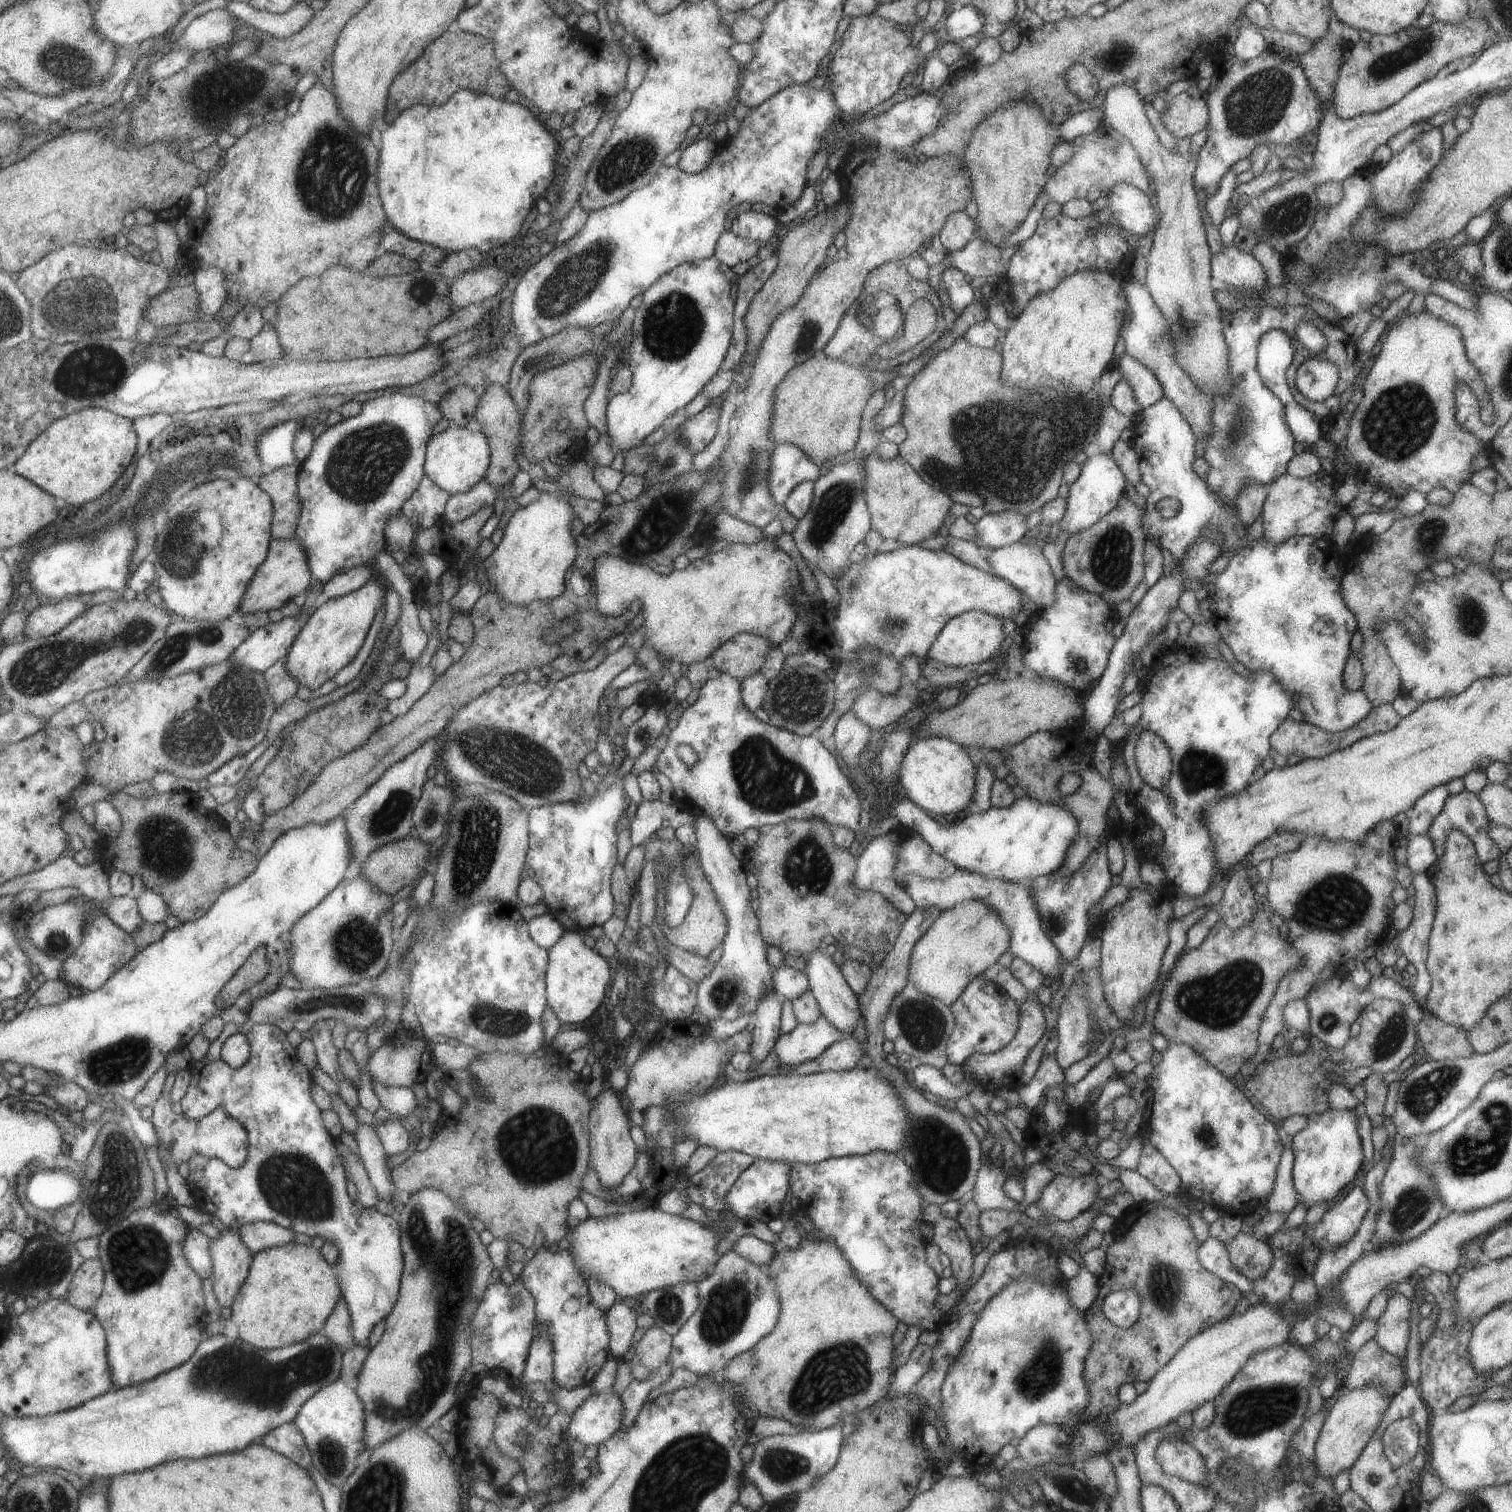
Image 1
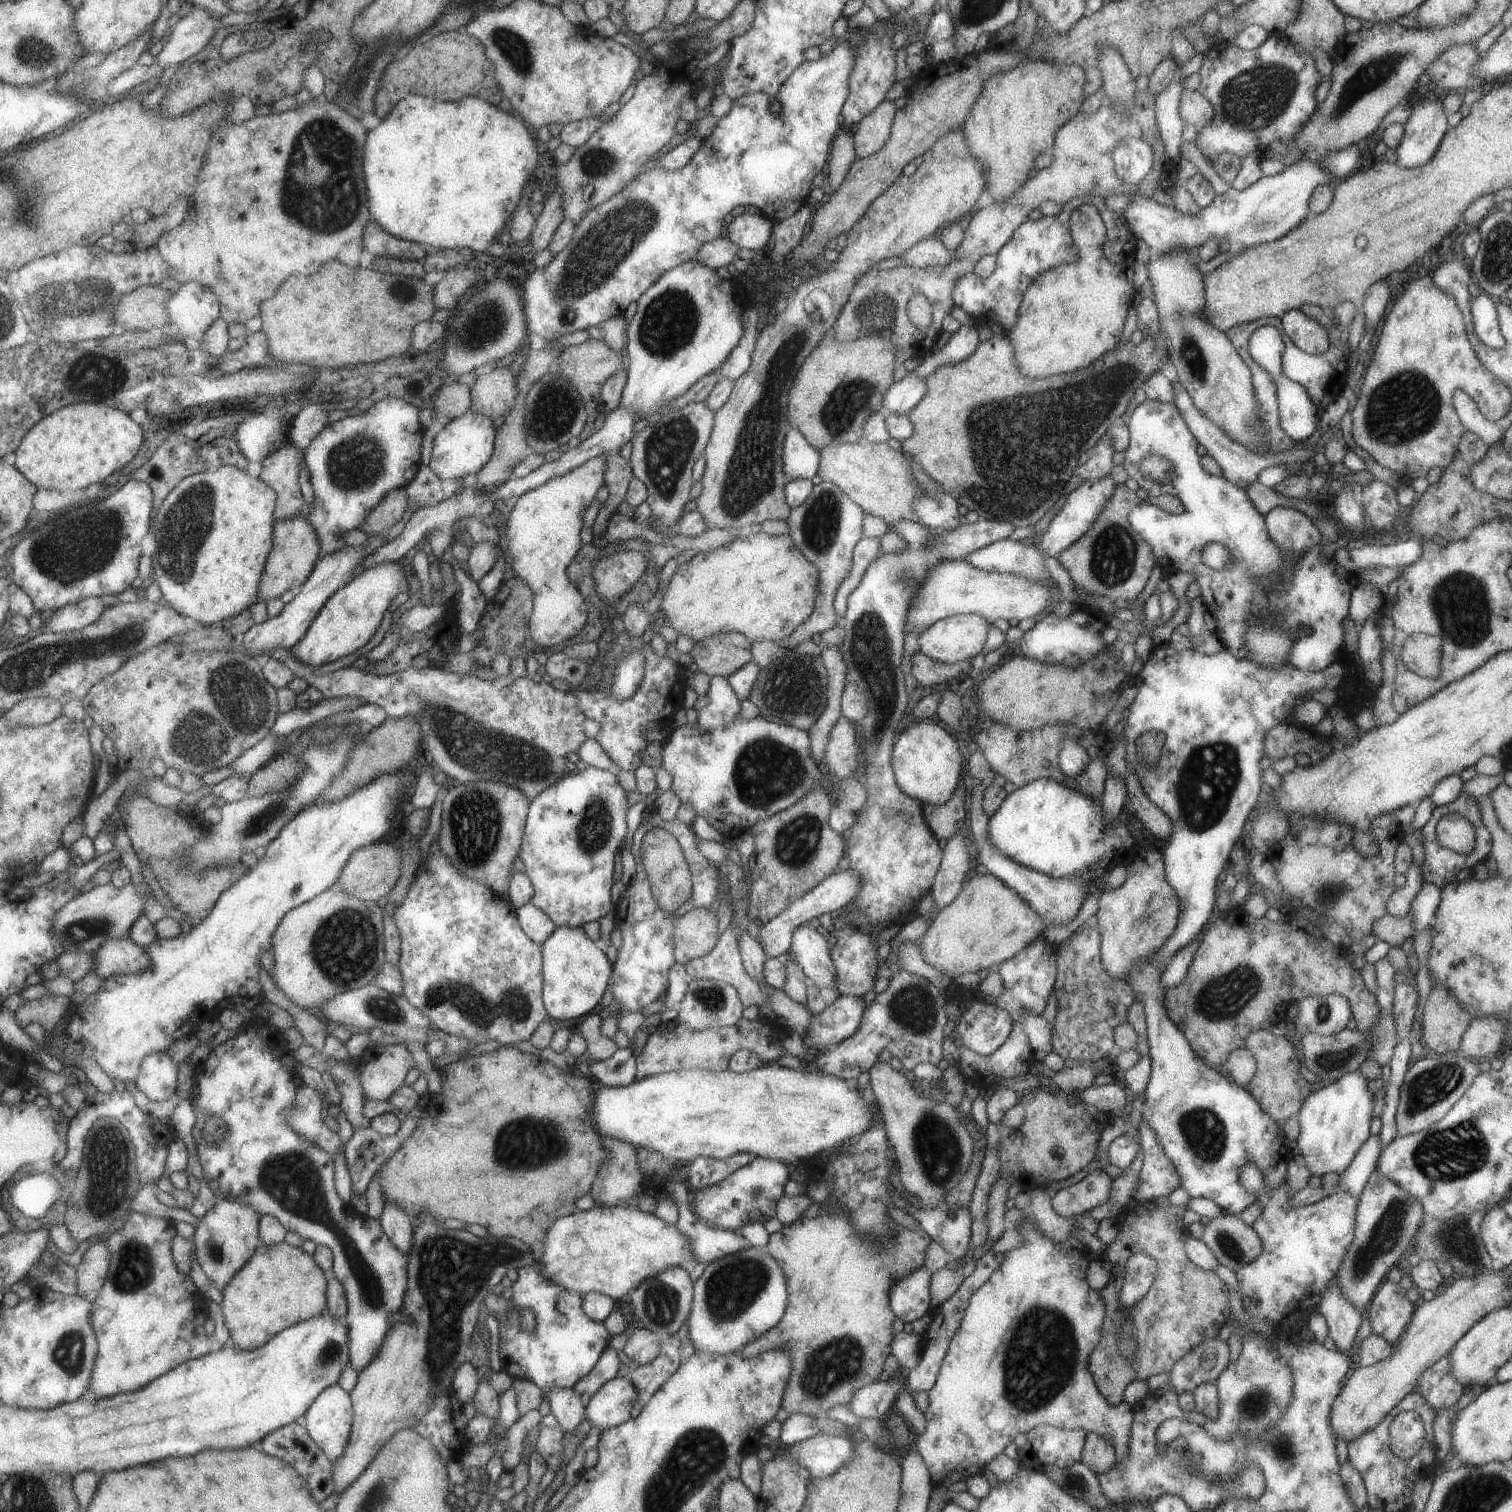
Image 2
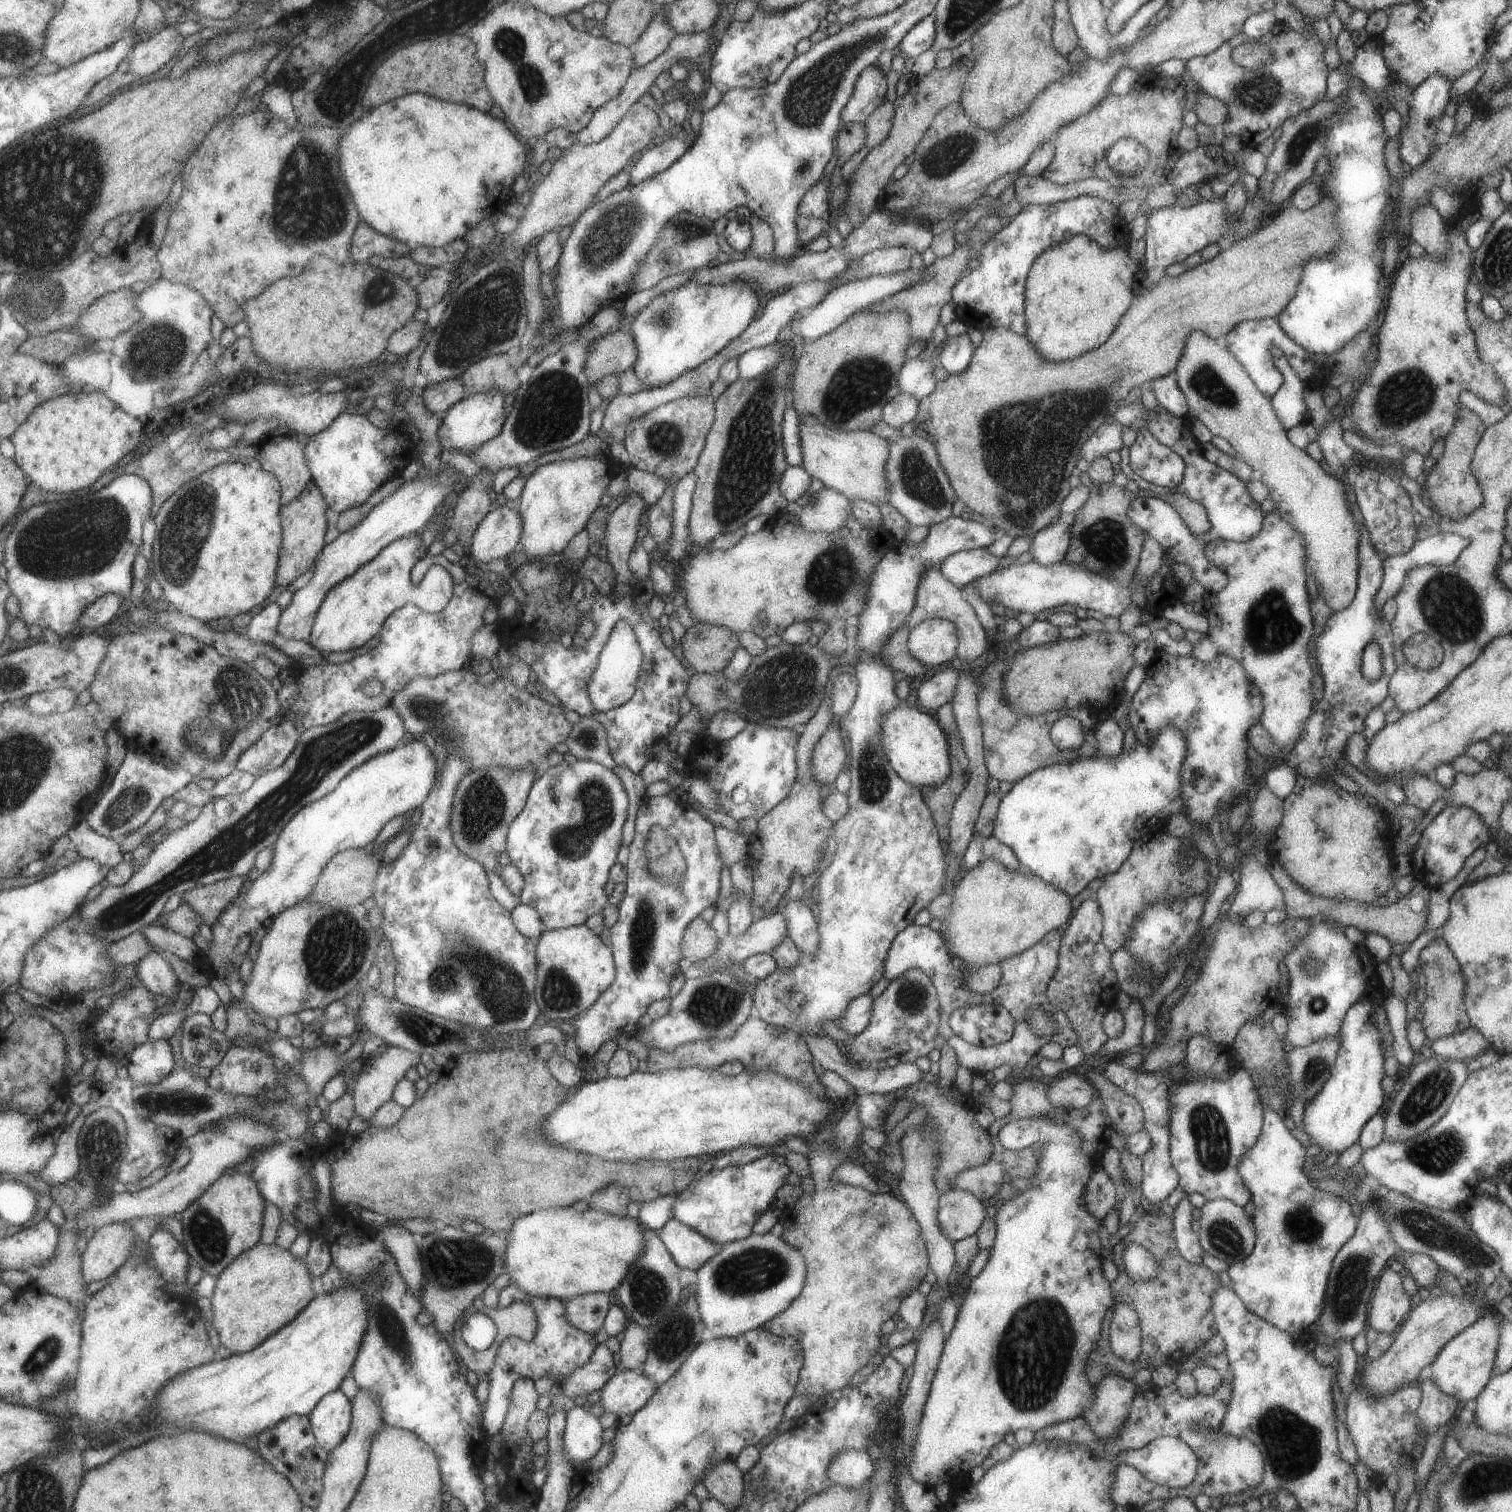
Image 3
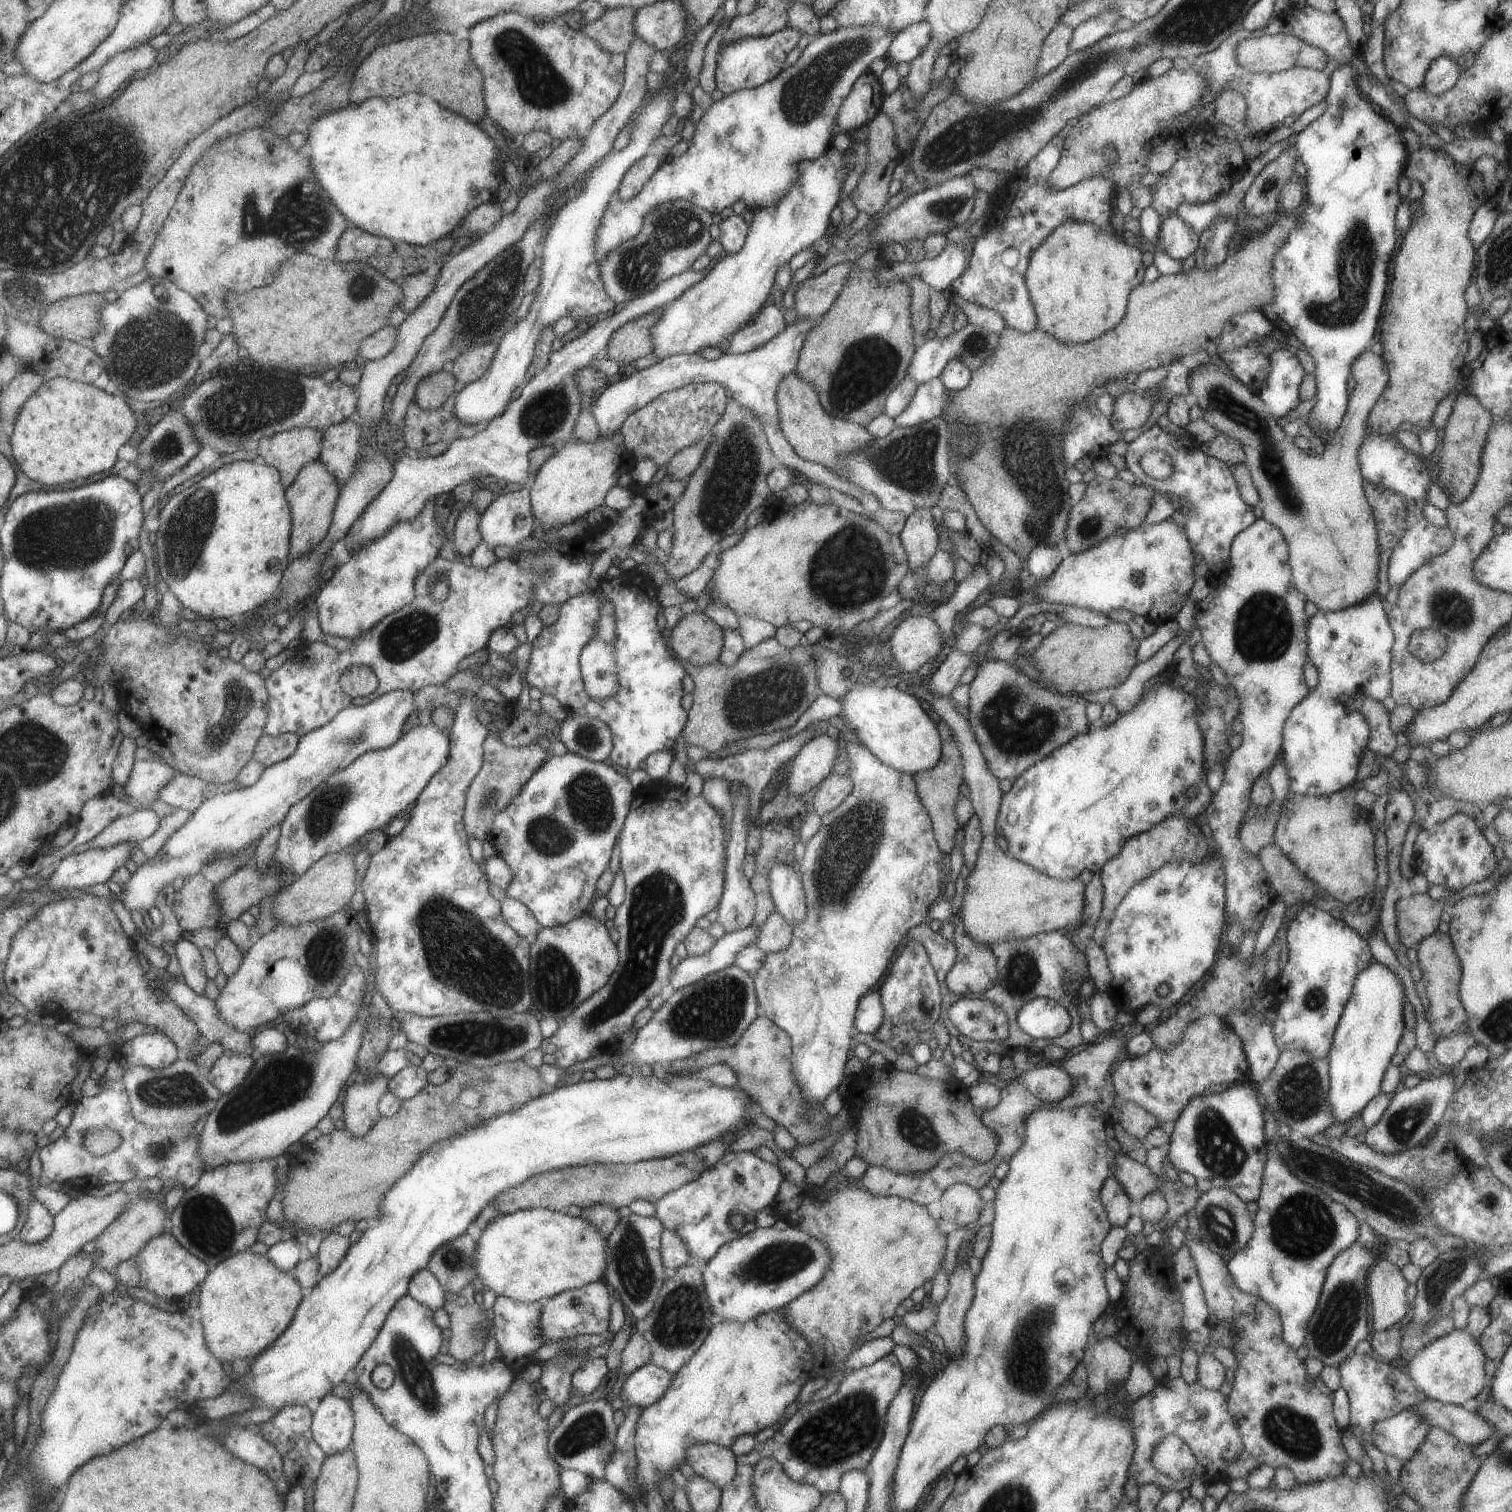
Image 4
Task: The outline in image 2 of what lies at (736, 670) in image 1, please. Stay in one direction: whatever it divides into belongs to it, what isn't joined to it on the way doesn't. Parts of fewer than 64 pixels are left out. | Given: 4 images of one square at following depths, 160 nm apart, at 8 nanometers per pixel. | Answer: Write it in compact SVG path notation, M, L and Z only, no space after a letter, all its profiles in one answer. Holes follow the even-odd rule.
M719 633L694 642L689 654L696 671L726 677L752 659L751 645L742 634Z

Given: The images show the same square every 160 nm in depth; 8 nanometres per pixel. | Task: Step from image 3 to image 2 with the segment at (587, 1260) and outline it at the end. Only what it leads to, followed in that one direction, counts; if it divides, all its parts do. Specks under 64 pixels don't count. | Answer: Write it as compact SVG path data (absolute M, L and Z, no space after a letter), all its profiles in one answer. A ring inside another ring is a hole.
M625 1204L612 1207L596 1205L588 1211L575 1210L573 1214L554 1220L547 1229L542 1241L542 1252L535 1261L543 1263L541 1274L559 1287L581 1295L591 1291L600 1292L615 1300L637 1288L643 1279L657 1276L657 1273L666 1268L688 1269L695 1263L689 1240L674 1224L662 1221L653 1213L642 1212L637 1207L628 1207Z

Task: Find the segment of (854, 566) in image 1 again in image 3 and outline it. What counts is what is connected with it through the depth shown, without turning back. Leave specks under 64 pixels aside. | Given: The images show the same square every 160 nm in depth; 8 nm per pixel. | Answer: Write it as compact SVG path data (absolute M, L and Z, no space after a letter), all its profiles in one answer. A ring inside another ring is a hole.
M1031 560L1022 564L1012 563L977 577L972 581L972 588L985 604L1001 604L1010 616L1020 612L1036 614L1043 609L1071 604L1077 608L1101 612L1107 617L1118 617L1129 606L1132 584L1126 587L1117 581L1108 581L1097 573L1065 560L1047 566Z

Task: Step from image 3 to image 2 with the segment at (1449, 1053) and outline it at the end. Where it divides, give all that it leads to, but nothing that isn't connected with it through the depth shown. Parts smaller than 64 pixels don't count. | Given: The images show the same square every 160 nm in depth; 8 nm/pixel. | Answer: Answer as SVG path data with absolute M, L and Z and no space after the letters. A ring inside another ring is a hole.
M1496 1016L1472 1018L1460 1040L1459 1053L1470 1059L1486 1060L1501 1053L1506 1022Z

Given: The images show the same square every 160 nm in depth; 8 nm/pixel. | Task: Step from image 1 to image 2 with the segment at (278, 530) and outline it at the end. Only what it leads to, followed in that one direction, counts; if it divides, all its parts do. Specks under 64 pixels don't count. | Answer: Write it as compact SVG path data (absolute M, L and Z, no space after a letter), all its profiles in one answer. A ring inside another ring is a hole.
M286 442L283 448L272 452L260 462L258 479L268 484L276 494L274 522L297 517L307 508L298 483L297 465L302 454L293 444Z

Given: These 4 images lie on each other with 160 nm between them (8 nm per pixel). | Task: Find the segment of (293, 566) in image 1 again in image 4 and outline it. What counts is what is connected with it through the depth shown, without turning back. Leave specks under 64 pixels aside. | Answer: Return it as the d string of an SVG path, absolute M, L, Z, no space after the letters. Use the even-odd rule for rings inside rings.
M311 460L299 468L293 483L285 489L285 500L291 512L291 536L289 538L289 561L317 546L317 542L327 534L333 508L337 501L339 486L333 474L325 470L321 460Z

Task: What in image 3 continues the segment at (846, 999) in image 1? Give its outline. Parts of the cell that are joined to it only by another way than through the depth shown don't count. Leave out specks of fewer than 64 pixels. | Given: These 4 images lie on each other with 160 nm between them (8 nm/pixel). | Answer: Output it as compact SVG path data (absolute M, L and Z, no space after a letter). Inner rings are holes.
M800 900L789 902L781 914L786 920L788 937L800 954L812 957L817 952L819 935L815 912L809 911Z

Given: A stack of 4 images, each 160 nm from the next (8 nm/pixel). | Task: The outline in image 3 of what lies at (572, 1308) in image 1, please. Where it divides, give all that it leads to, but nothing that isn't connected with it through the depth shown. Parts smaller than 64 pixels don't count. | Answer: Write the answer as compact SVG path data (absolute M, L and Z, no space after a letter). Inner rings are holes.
M509 1283L498 1293L497 1308L509 1306L517 1300L528 1302L533 1307L536 1330L531 1341L523 1341L510 1335L498 1346L494 1365L488 1376L488 1398L481 1417L482 1427L489 1437L498 1434L502 1429L510 1390L516 1378L526 1378L532 1380L534 1384L541 1377L549 1377L559 1389L576 1368L589 1360L590 1354L593 1354L596 1347L593 1334L576 1329L566 1321L564 1300L527 1295L526 1292L520 1291L515 1283Z

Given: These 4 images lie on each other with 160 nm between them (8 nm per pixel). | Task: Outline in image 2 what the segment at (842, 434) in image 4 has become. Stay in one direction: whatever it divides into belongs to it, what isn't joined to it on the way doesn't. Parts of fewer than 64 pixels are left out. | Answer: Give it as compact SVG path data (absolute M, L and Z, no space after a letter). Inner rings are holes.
M861 443L838 444L823 447L819 453L817 474L823 481L831 481L845 494L861 507L864 514L880 518L892 530L897 521L919 523L918 516L912 509L912 500L915 500L922 490L916 485L912 468L903 452L893 449L887 443Z

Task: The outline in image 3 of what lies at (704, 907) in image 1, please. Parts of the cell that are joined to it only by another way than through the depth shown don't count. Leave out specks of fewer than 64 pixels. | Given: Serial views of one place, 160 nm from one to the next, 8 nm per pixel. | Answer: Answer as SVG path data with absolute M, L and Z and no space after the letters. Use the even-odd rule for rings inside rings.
M695 917L684 928L681 939L681 956L692 964L710 957L718 945L719 937L709 923L701 917Z

